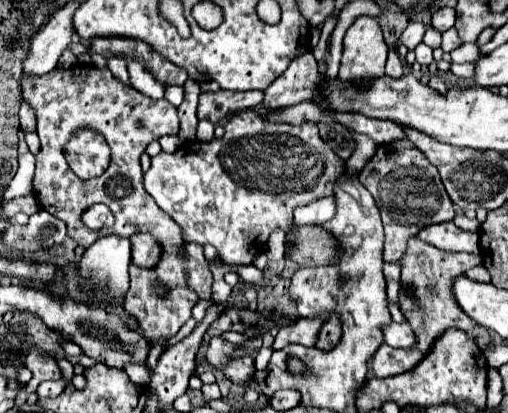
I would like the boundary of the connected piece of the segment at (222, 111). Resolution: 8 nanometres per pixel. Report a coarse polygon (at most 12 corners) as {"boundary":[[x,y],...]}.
{"boundary":[[202,92],[198,118],[214,124],[262,102],[262,92]]}

